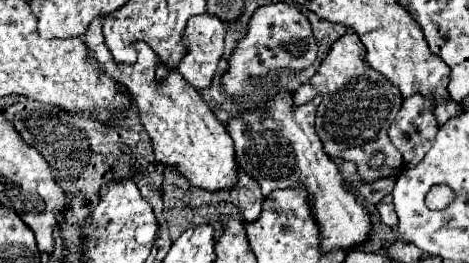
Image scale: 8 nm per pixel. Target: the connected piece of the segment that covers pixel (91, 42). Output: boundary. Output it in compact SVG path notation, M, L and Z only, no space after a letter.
M95 19L89 25L89 31L85 33L85 43L93 55L101 63L101 67L107 71L109 77L113 77L117 83L125 85L139 109L139 119L145 127L145 131L151 137L155 159L163 165L177 167L177 171L193 185L205 191L223 191L233 189L237 183L237 163L235 163L235 145L229 137L227 129L219 119L213 115L211 107L203 101L199 91L195 87L189 87L189 83L181 77L179 71L171 71L163 83L157 83L155 69L157 69L157 55L147 43L135 43L139 59L135 65L117 65L113 63L111 53L107 51L103 31L101 31L101 19Z

